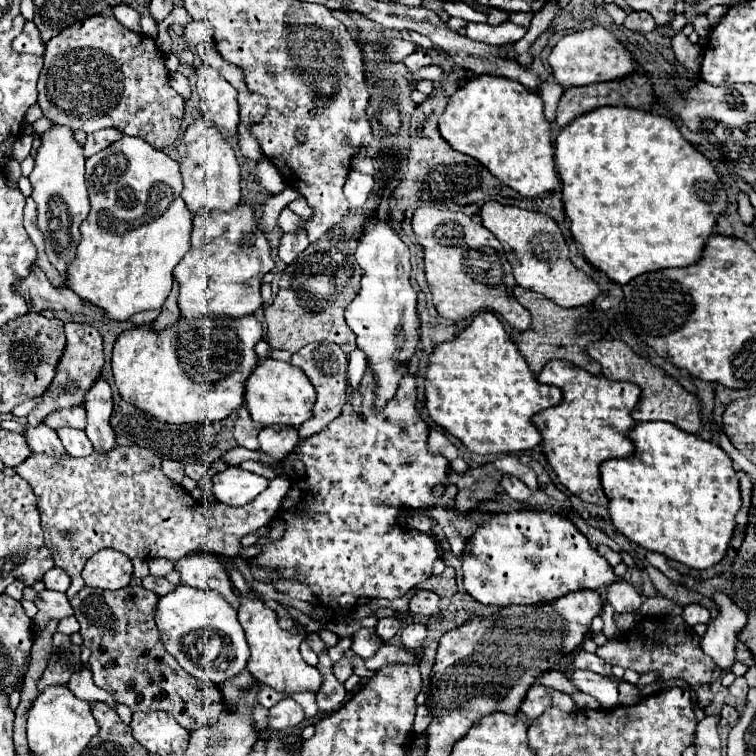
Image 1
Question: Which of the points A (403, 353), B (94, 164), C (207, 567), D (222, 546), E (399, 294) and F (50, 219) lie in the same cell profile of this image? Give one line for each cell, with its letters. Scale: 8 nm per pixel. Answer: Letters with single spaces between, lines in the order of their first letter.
A E
B
C
D
F

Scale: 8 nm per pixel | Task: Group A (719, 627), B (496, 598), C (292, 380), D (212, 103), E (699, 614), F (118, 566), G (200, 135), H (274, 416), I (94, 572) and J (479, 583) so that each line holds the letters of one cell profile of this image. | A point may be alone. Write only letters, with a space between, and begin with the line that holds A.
A
B J
C H
D
E
F I
G

